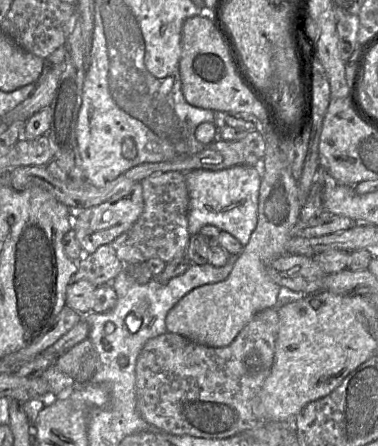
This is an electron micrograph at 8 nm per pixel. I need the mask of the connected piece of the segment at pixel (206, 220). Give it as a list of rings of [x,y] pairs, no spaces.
[[[236,165],[217,171],[198,169],[183,173],[186,173],[189,195],[189,234],[197,234],[203,226],[213,225],[221,231],[228,232],[244,247],[257,224],[260,167]]]

